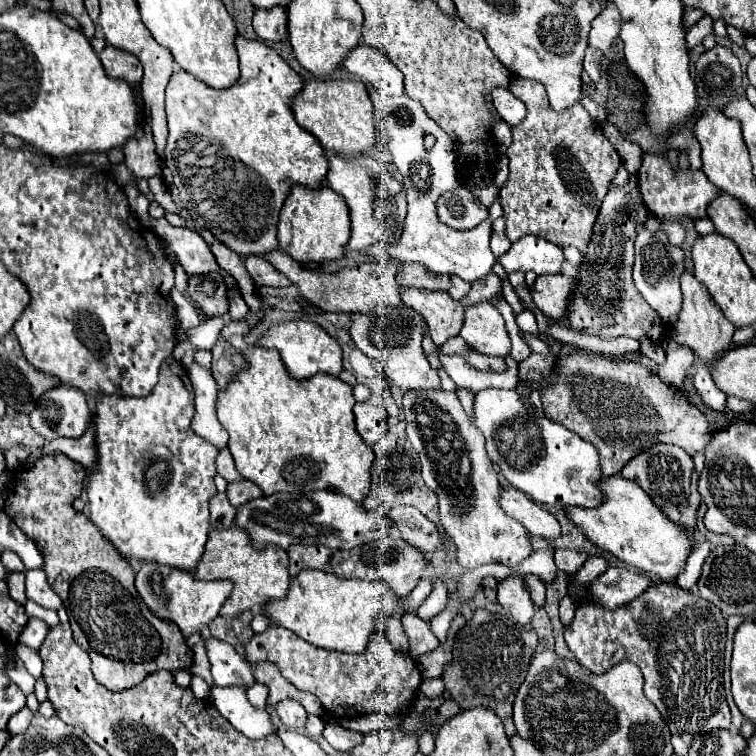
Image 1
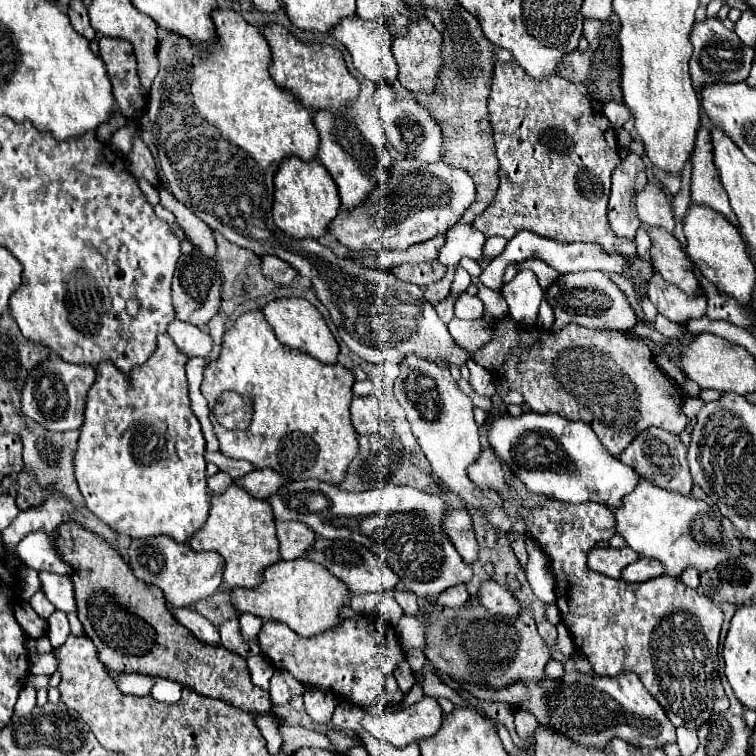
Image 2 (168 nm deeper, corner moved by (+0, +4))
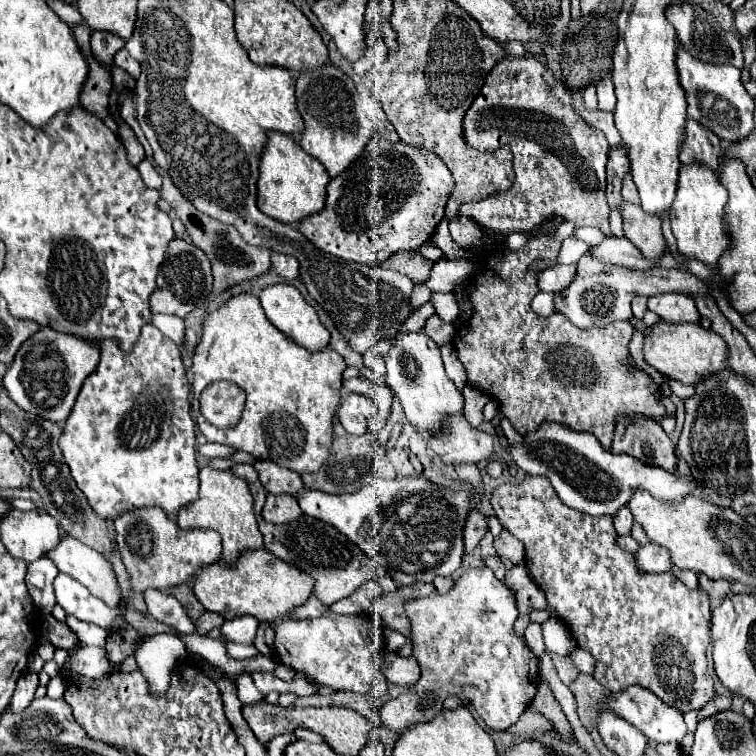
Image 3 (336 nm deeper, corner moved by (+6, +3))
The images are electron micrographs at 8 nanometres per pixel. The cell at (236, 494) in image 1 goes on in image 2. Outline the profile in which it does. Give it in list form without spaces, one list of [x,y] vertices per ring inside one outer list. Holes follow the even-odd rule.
[[[255,469],[245,477],[237,479],[235,485],[245,489],[255,499],[267,499],[269,493],[275,493],[285,483],[285,477],[273,469]]]

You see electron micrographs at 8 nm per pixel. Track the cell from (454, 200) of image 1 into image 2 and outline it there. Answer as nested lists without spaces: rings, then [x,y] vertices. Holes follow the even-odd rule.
[[[399,159],[391,167],[391,181],[385,183],[385,191],[375,191],[351,213],[341,211],[329,225],[329,233],[355,253],[365,249],[407,249],[449,231],[473,201],[475,183],[461,169],[445,163],[423,165],[415,159]]]

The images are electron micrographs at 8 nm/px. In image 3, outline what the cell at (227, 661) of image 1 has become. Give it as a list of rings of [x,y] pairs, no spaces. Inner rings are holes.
[[[149,588],[149,590],[143,592],[143,598],[145,598],[149,614],[155,620],[165,622],[165,624],[169,624],[169,626],[173,626],[173,628],[177,628],[179,632],[185,632],[185,634],[195,632],[195,624],[189,620],[189,616],[185,614],[185,610],[177,602],[177,598],[173,598],[169,592]]]

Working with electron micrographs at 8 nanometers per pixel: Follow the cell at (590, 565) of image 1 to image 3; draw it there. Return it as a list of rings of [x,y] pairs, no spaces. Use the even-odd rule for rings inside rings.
[[[621,508],[615,516],[613,516],[613,522],[615,522],[615,530],[621,534],[621,536],[627,536],[631,532],[631,526],[633,526],[633,514],[629,512],[629,508]]]

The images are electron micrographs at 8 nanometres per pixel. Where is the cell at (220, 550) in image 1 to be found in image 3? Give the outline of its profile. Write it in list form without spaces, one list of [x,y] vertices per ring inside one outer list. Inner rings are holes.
[[[207,462],[199,472],[201,488],[199,498],[177,512],[177,522],[181,528],[213,528],[223,538],[223,560],[227,564],[235,562],[235,556],[249,548],[263,548],[263,538],[253,514],[253,498],[249,486],[243,478],[237,478],[231,470],[215,470]]]

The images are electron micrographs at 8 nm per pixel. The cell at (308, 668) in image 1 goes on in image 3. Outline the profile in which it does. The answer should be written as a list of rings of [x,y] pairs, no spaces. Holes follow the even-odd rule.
[[[327,612],[319,618],[285,618],[275,624],[273,648],[279,662],[299,674],[305,674],[309,680],[335,690],[349,690],[359,694],[373,692],[375,696],[385,696],[387,682],[375,664],[375,652],[379,652],[382,645],[385,645],[385,638],[380,626],[374,628],[369,617],[364,614],[341,616]]]

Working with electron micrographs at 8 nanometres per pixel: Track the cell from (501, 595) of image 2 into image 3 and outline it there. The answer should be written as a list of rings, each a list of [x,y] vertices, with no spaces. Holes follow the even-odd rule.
[[[487,566],[469,568],[455,580],[453,588],[447,594],[433,592],[425,598],[415,598],[405,602],[405,614],[411,624],[413,658],[421,668],[421,676],[409,690],[413,694],[401,694],[385,702],[383,708],[379,710],[379,716],[387,728],[399,734],[407,726],[413,726],[417,722],[427,722],[437,714],[437,708],[441,712],[443,700],[447,696],[459,696],[469,700],[469,704],[477,710],[477,714],[489,728],[507,730],[519,720],[519,716],[531,704],[537,692],[539,658],[531,652],[525,638],[515,634],[513,624],[519,614],[515,606],[515,596],[501,580],[495,578],[493,570],[489,570]]]

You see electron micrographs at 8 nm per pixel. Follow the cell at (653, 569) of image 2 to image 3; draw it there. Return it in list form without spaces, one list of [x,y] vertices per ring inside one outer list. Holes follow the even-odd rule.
[[[649,542],[639,548],[637,556],[637,566],[643,572],[669,572],[671,570],[671,556],[665,546],[659,546],[655,542]]]

